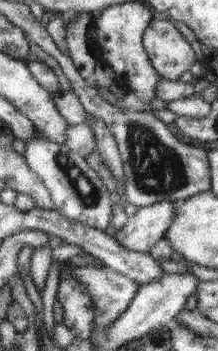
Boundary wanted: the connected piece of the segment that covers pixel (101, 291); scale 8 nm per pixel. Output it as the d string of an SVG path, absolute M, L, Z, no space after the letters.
M59 263L59 275L72 278L90 294L94 303L93 330L105 330L113 325L128 309L140 290L140 284L115 270L105 266L74 266L71 263Z

